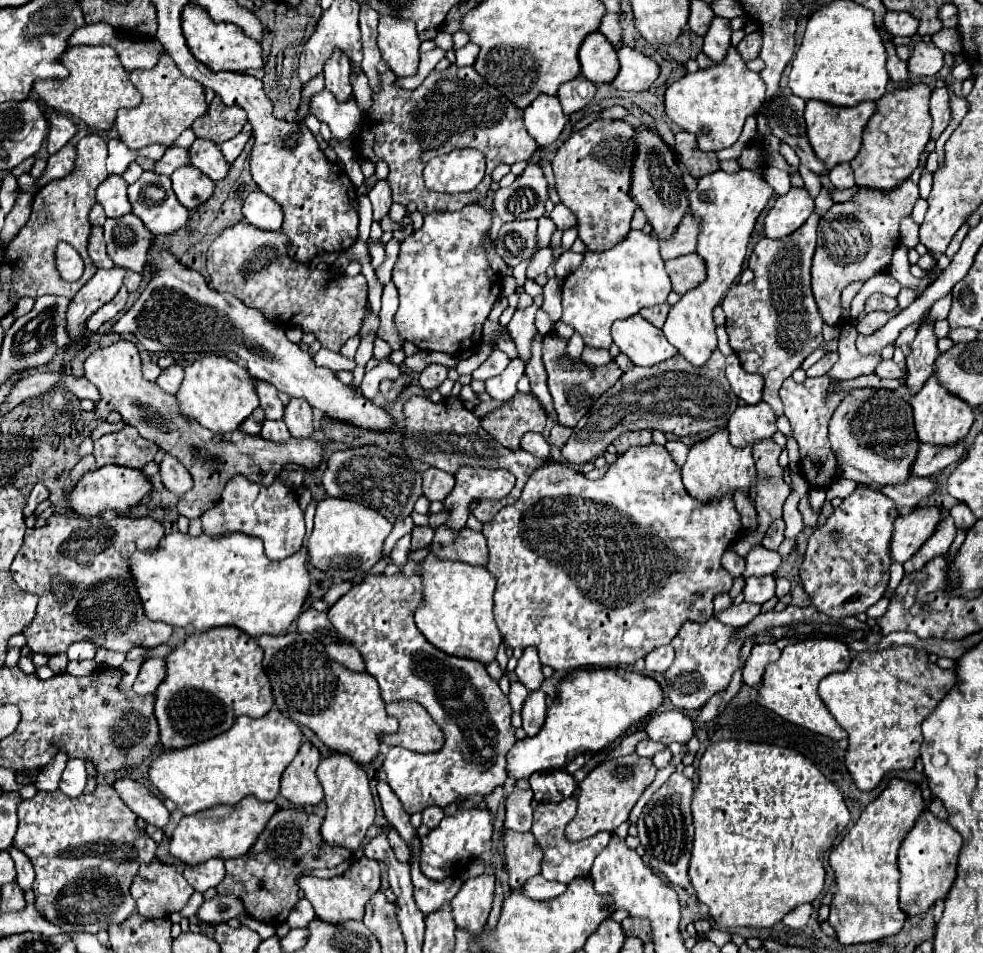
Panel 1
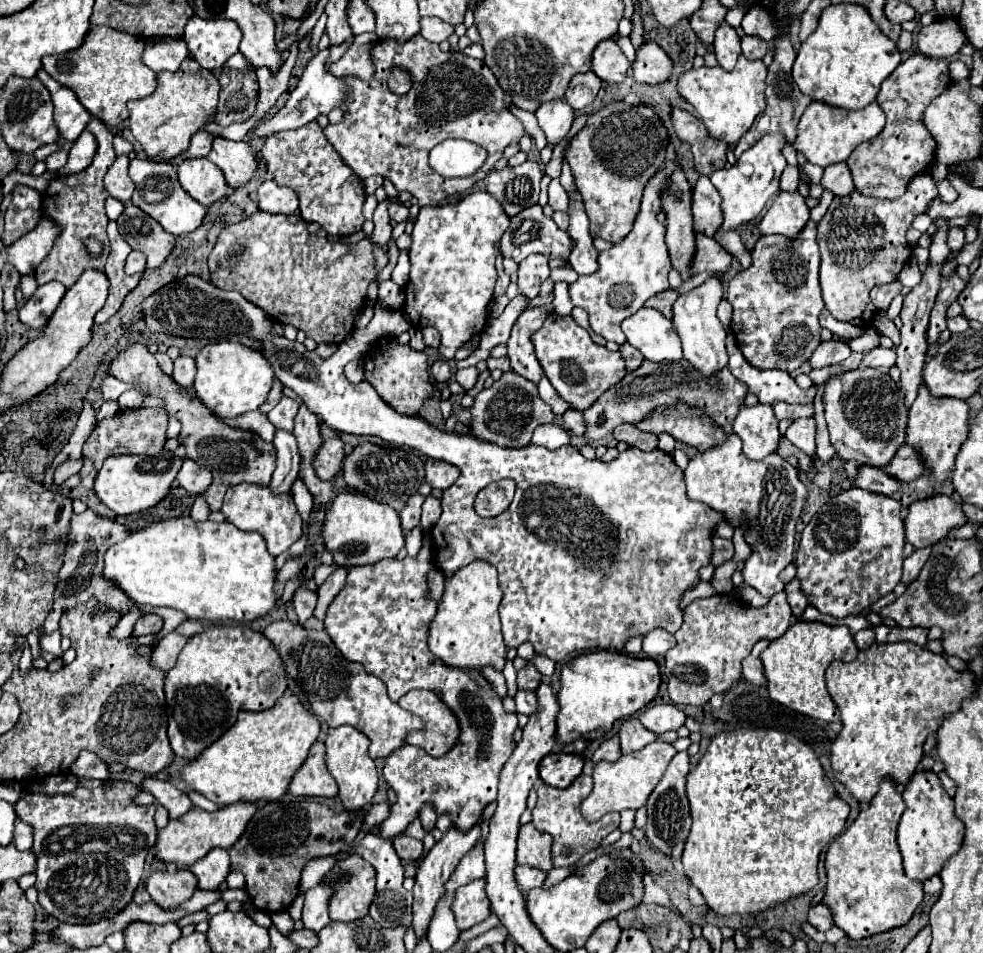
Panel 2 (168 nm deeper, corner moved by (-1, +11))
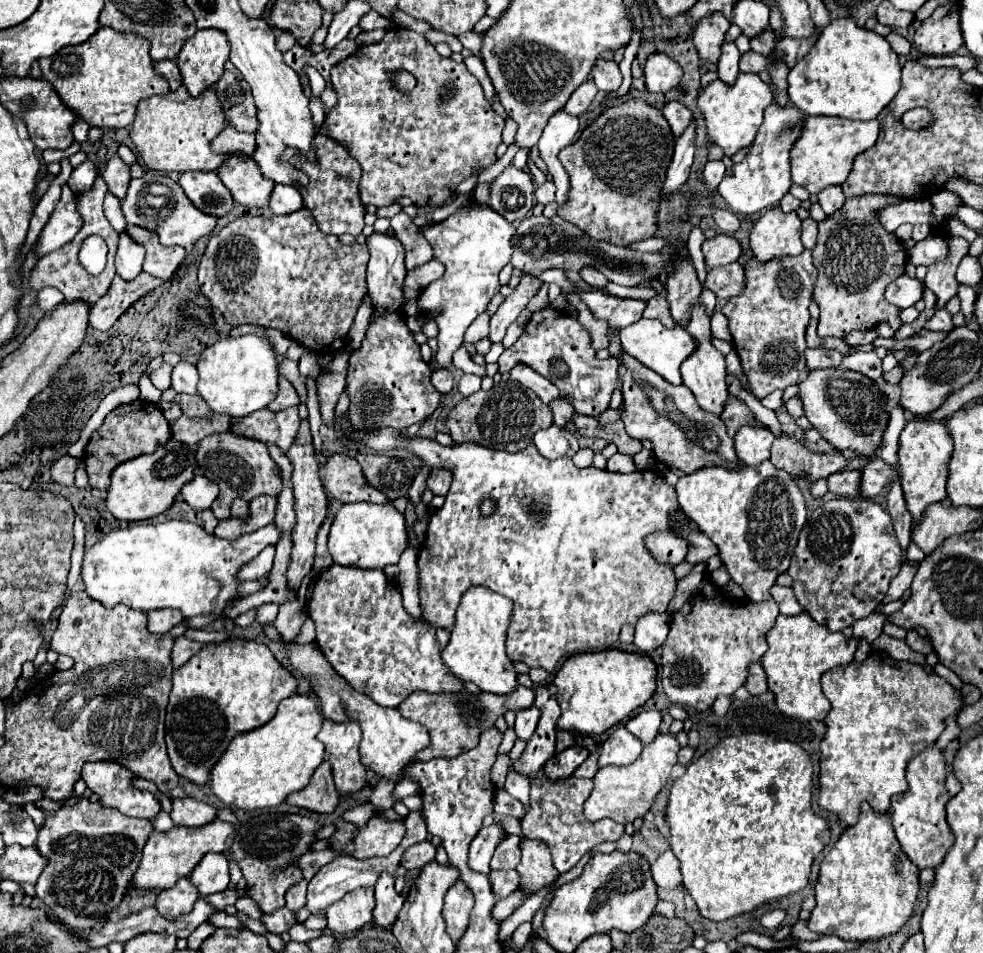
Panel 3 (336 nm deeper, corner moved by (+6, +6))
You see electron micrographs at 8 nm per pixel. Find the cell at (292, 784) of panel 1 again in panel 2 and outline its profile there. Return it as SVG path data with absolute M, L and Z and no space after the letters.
M322 741L310 749L310 759L298 769L290 783L290 793L296 797L336 797L338 785L326 767L326 747Z

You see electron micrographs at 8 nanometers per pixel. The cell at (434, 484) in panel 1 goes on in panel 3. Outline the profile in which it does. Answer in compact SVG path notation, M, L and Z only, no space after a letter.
M433 468L429 472L429 478L427 478L427 488L433 492L433 494L439 494L439 496L445 496L449 492L449 486L451 486L451 472L449 470L443 470L443 468Z

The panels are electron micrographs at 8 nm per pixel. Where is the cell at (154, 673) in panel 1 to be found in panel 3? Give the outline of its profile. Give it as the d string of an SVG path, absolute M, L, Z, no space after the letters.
M185 636L177 638L175 644L173 644L173 652L171 652L171 662L173 662L173 668L179 668L181 664L185 664L195 652L199 652L201 644L199 642L193 642L193 640L187 640Z

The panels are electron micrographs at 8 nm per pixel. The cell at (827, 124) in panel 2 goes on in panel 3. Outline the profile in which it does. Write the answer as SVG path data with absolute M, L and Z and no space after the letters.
M805 116L799 140L791 148L791 178L795 184L817 194L825 186L843 184L851 170L853 158L875 144L879 136L879 122L855 122L829 116Z

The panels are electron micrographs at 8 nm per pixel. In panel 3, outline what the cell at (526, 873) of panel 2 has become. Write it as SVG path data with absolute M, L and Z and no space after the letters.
M493 870L489 874L491 878L491 886L493 886L493 892L499 896L499 898L507 898L513 890L519 888L519 874L517 870Z

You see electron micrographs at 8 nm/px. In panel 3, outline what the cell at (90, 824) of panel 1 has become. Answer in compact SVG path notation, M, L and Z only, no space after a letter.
M81 798L73 806L61 806L57 812L43 810L43 814L45 822L37 832L35 846L41 856L47 856L47 868L41 872L35 884L35 896L61 924L69 926L71 930L91 930L95 924L103 924L109 912L113 912L127 894L153 826L149 820L123 816L121 812L115 812L115 808L93 804L89 798Z

